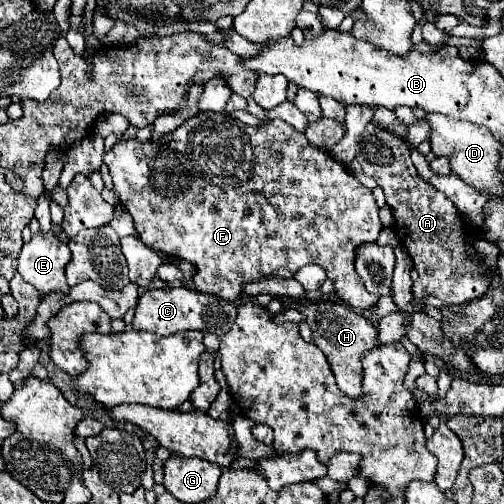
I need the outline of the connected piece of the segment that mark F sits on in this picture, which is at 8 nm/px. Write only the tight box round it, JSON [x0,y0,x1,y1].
[104,112,382,310]

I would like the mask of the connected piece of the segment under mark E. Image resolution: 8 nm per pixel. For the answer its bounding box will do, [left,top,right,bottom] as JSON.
[18,230,70,296]

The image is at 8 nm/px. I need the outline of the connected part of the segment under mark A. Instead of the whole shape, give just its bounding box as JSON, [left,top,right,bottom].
[356,124,488,304]

